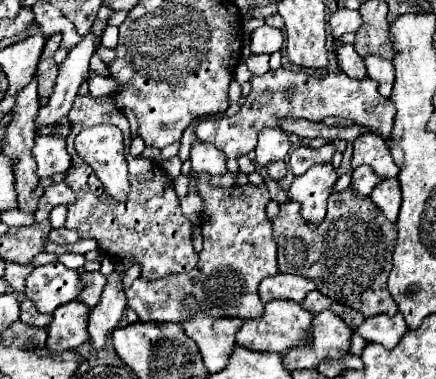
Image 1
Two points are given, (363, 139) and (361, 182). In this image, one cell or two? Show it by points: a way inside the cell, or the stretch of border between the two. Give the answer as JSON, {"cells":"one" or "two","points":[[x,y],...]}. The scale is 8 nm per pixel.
{"cells":"two","points":[[353,169],[359,168],[363,165],[368,165],[381,179]]}

